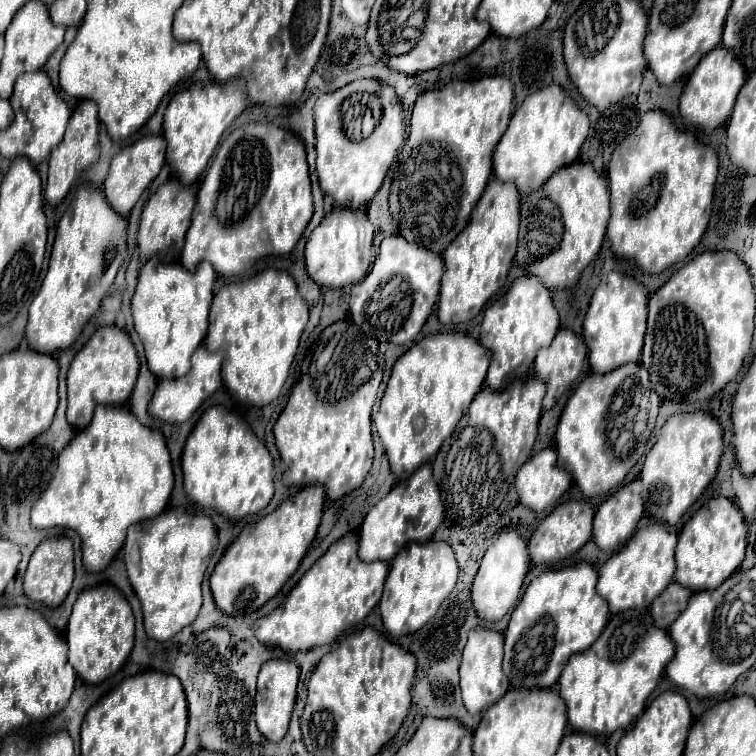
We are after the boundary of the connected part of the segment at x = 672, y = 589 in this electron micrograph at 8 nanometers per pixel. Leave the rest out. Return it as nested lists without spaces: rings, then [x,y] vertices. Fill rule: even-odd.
[[[670,583],[662,595],[658,595],[650,605],[650,615],[660,629],[668,629],[670,623],[682,613],[692,591],[680,583]]]

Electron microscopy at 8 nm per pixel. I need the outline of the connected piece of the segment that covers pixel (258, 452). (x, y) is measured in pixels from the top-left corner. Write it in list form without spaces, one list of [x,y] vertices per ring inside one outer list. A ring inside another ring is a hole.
[[[210,407],[196,423],[186,439],[182,471],[186,497],[194,505],[212,507],[232,521],[258,513],[274,495],[274,463],[268,449],[254,435],[244,417],[224,407]]]

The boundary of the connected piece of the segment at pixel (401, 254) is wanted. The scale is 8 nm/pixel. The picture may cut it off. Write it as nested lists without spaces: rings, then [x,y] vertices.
[[[402,235],[386,237],[372,271],[350,291],[350,315],[354,323],[378,341],[404,345],[416,339],[434,303],[438,301],[444,261],[434,251],[406,241]]]

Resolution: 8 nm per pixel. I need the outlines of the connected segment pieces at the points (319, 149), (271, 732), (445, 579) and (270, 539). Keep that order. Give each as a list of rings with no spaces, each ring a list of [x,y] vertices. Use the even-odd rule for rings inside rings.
[[[358,79],[352,81],[338,91],[320,95],[314,105],[316,119],[316,171],[320,179],[320,187],[324,195],[334,199],[336,207],[360,209],[364,207],[380,189],[398,149],[404,145],[404,115],[402,103],[396,91],[390,85],[382,85],[376,79]],[[372,91],[382,107],[382,115],[374,133],[370,137],[362,137],[356,143],[356,133],[362,129],[362,117],[366,111],[364,93]]]
[[[284,659],[266,661],[264,667],[260,669],[260,675],[258,675],[258,693],[256,693],[256,721],[258,721],[260,733],[268,741],[276,743],[288,731],[292,707],[294,707],[294,701],[296,701],[298,673],[300,673],[298,665],[294,661],[284,661]]]
[[[444,541],[410,543],[392,561],[390,573],[384,585],[384,595],[380,601],[380,615],[384,627],[396,635],[410,635],[424,627],[440,609],[442,601],[450,595],[458,581],[458,563],[454,551]]]
[[[308,485],[294,497],[286,499],[274,513],[244,527],[210,575],[210,589],[216,607],[226,615],[242,615],[256,611],[270,601],[298,569],[302,557],[312,545],[322,509],[324,489],[320,485]]]

